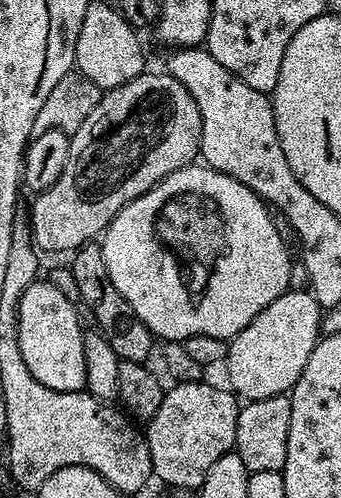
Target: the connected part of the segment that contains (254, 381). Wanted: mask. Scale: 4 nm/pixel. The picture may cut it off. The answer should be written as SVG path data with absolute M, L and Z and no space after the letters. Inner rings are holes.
M287 289L278 300L266 304L266 308L228 342L227 385L232 393L249 402L288 394L322 337L321 317L322 308L309 291Z

